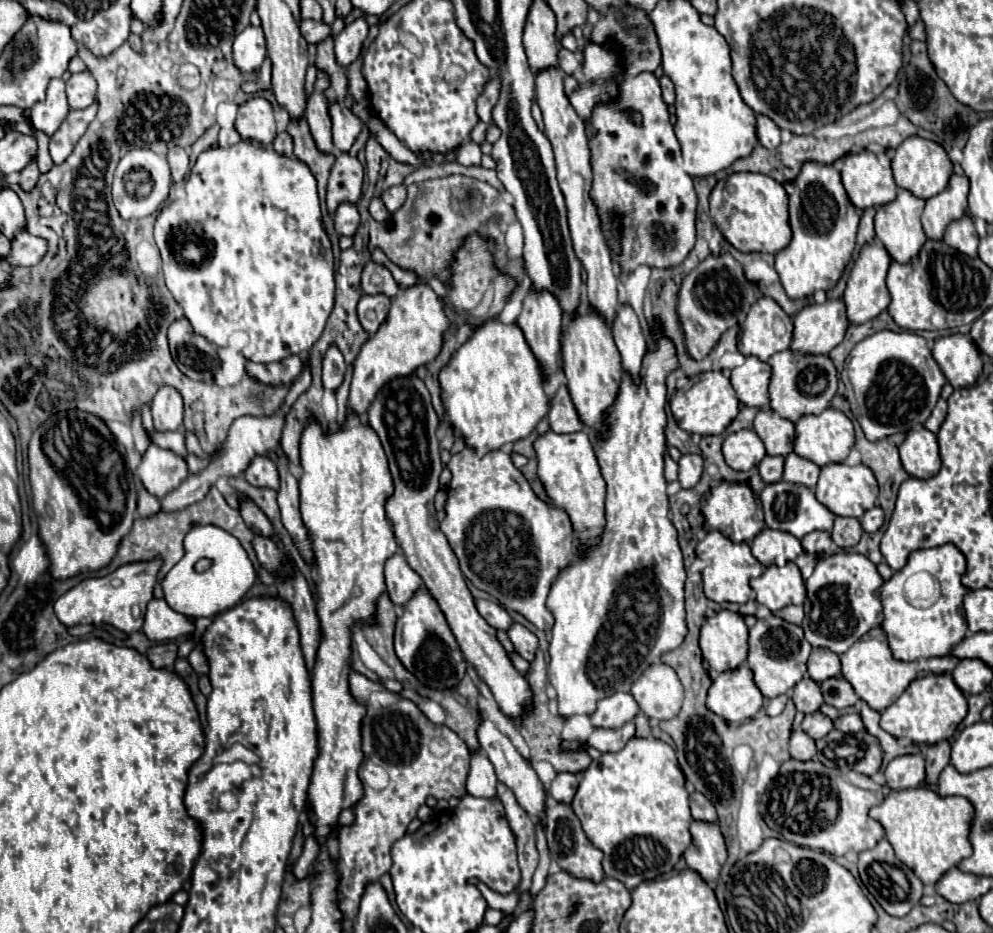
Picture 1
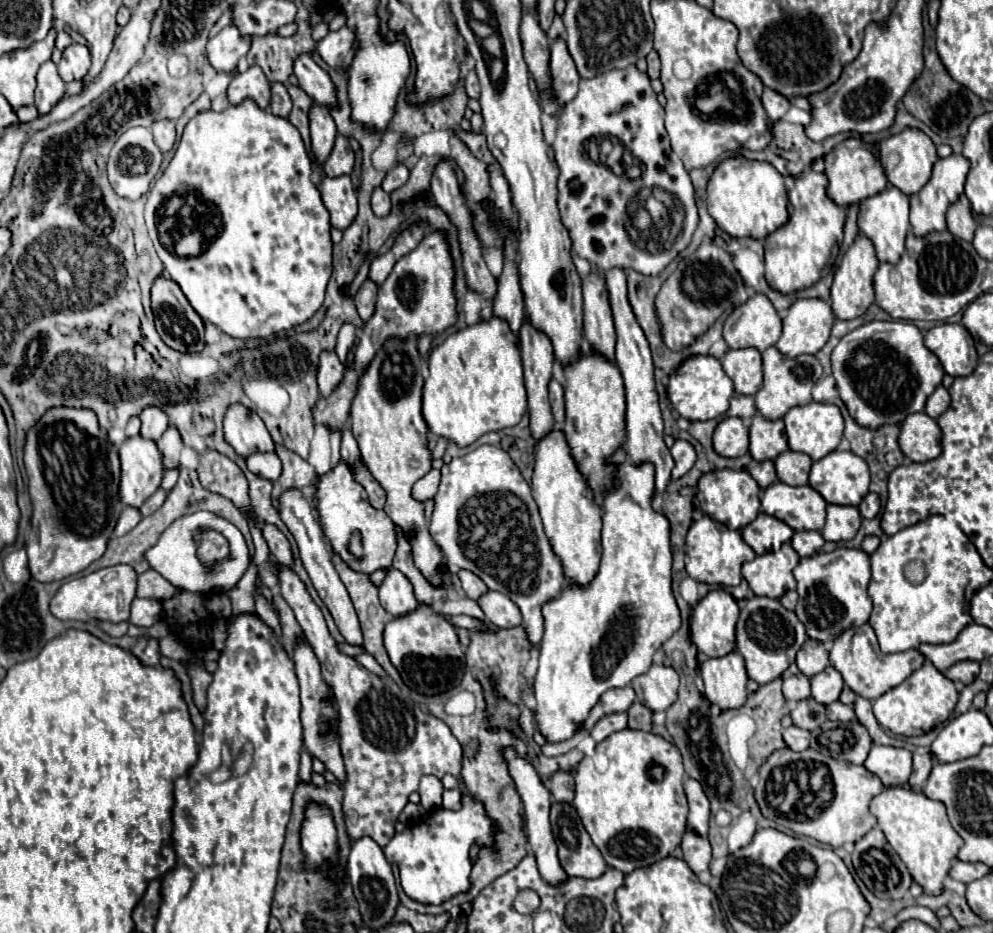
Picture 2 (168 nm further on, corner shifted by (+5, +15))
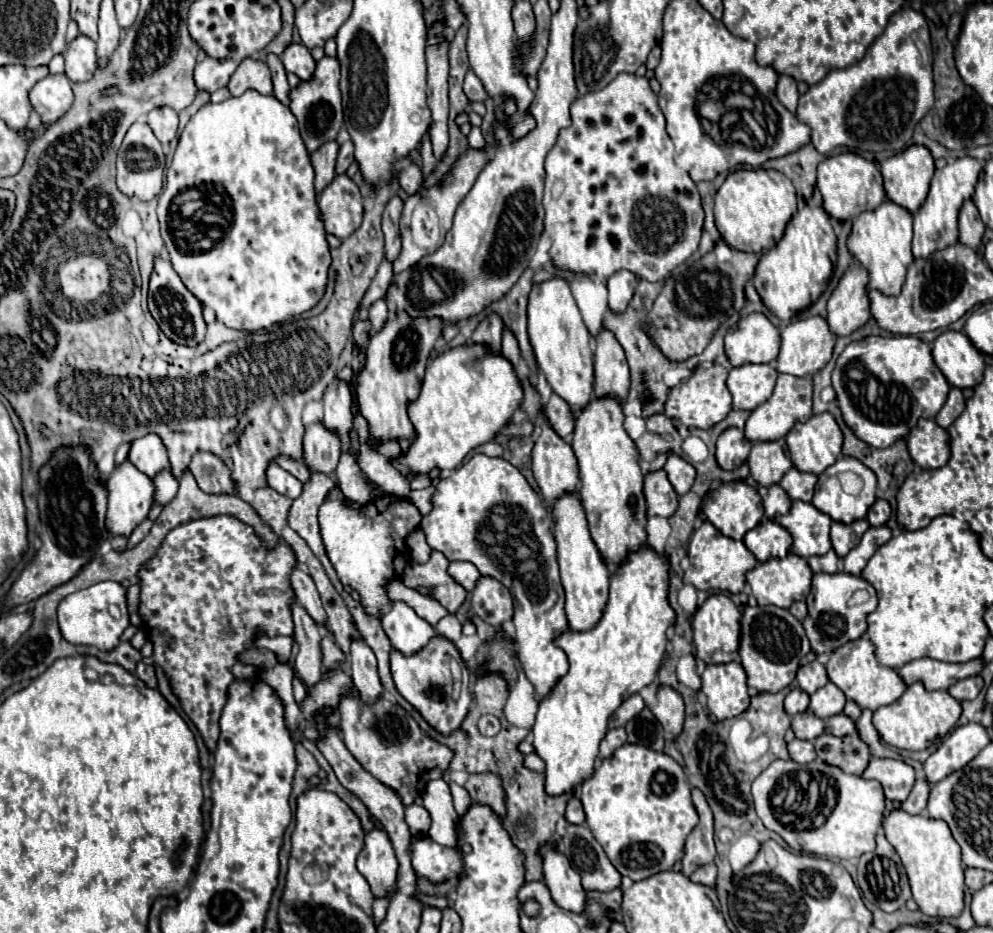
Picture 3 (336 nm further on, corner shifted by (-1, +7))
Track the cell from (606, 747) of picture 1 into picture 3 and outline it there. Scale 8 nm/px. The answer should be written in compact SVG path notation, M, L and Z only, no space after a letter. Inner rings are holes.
M611 728L607 732L607 736L603 738L601 742L601 748L599 748L599 758L607 758L611 756L611 752L615 752L615 748L623 746L627 742L627 734L625 734L625 728Z

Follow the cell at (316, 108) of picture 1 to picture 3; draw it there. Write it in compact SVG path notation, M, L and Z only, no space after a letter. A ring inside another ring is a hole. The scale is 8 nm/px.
M337 142L323 144L317 152L311 154L311 164L315 170L315 192L319 192L335 178L335 158L337 158Z

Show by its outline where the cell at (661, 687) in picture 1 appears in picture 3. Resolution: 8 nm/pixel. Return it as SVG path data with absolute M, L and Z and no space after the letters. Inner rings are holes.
M659 686L657 704L651 706L651 712L653 712L655 718L661 722L663 730L665 730L667 734L671 734L673 738L679 736L679 732L683 730L683 720L685 720L683 698L679 696L679 692L675 692L673 688Z

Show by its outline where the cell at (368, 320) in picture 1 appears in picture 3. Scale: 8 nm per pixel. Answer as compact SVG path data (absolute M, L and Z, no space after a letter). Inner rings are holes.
M377 300L377 302L369 308L369 320L371 320L375 332L383 328L383 324L387 322L387 304L385 304L385 300Z

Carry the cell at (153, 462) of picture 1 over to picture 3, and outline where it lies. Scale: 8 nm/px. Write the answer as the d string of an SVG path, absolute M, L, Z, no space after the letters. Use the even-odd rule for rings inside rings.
M125 460L107 480L107 532L111 532L111 536L129 536L147 518L151 506L153 482L129 460Z

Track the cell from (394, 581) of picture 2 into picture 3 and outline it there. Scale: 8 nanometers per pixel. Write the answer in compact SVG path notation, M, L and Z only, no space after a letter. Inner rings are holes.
M393 602L391 612L381 618L381 626L393 648L403 652L403 656L413 656L435 636L435 628L419 618L405 602Z

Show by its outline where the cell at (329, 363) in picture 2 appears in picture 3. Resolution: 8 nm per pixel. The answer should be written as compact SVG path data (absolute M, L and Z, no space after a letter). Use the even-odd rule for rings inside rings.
M333 380L323 394L323 404L325 404L323 426L339 436L341 452L351 452L349 432L353 430L353 414L347 384L343 384L341 380Z

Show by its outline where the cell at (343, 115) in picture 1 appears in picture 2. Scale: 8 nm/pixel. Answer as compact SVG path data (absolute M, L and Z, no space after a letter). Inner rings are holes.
M307 54L299 56L295 60L295 76L299 80L299 86L319 104L323 104L329 110L337 110L339 108L339 100L337 100L337 86L331 80L331 76Z

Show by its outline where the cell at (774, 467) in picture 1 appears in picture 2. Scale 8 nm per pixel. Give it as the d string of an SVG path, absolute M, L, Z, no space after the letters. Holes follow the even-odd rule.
M763 460L763 462L753 462L749 466L749 474L757 480L757 484L761 488L767 488L769 484L773 484L777 480L777 472L771 460Z

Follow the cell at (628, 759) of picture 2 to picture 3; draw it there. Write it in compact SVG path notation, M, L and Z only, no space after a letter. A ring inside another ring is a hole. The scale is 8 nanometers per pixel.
M623 744L609 758L605 758L595 774L583 782L581 802L587 814L585 824L591 828L593 836L603 846L607 858L619 874L629 876L631 880L645 880L653 874L671 870L671 866L683 858L685 840L699 822L683 768L671 756L639 744Z

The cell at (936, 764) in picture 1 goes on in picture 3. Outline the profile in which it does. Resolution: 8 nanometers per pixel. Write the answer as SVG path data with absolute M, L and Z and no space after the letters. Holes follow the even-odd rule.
M921 778L915 782L909 798L901 804L901 810L907 814L925 814L927 798L929 798L929 784L925 778Z

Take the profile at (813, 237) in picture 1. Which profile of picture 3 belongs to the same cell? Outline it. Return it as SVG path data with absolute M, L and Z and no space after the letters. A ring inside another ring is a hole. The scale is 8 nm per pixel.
M823 208L801 210L787 224L785 236L775 248L767 250L755 266L753 286L757 288L763 304L781 320L791 320L801 310L809 308L827 288L833 270L829 254L835 254L835 232Z

